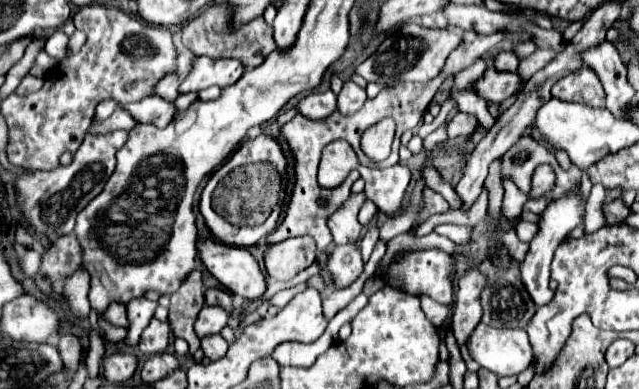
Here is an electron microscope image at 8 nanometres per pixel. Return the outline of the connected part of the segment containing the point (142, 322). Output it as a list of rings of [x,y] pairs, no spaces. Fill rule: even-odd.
[[[134,299],[126,305],[128,319],[130,319],[130,329],[128,329],[128,337],[126,337],[128,345],[138,345],[140,333],[146,329],[150,319],[154,317],[156,307],[158,307],[158,303],[150,301],[150,299]]]

